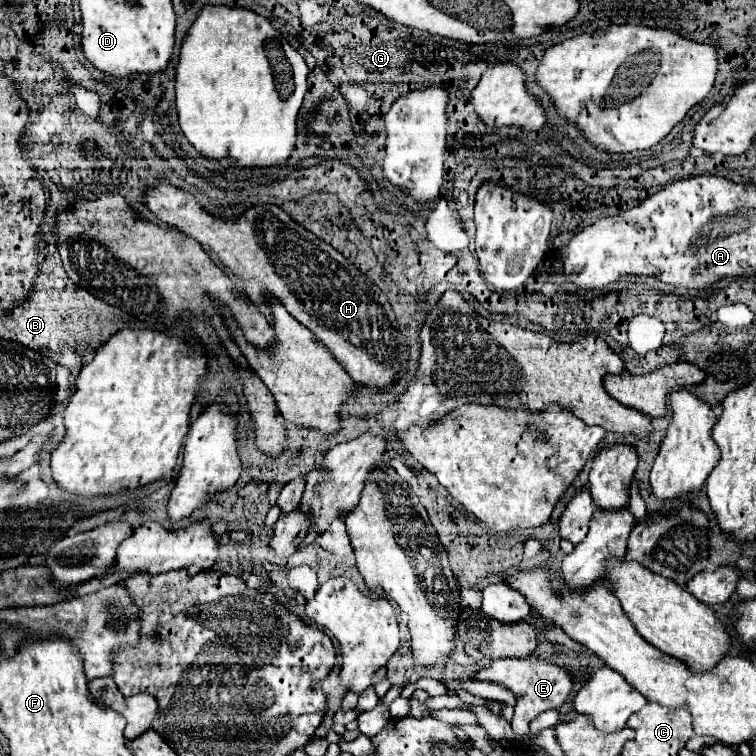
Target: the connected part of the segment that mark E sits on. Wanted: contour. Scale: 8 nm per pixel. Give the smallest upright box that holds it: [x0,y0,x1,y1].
[478,657,574,747]

